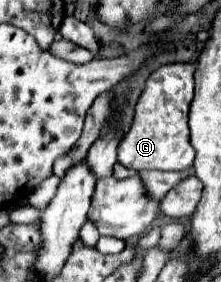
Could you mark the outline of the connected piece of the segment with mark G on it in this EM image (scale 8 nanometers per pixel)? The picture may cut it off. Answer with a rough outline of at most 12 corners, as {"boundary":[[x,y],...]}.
{"boundary":[[193,63],[145,83],[117,159],[133,171],[191,169]]}

